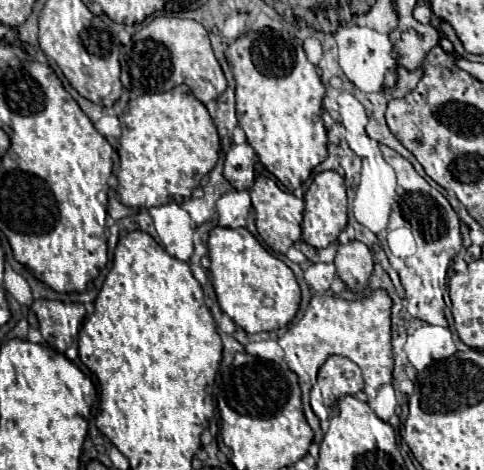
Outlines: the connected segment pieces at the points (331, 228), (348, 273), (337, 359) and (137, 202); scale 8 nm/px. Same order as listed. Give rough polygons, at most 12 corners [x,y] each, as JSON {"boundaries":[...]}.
{"boundaries":[[[315,174],[305,192],[303,240],[337,242],[347,226],[343,178]],[[363,242],[339,244],[337,276],[361,292],[373,272],[373,254]],[[329,356],[310,391],[321,420],[341,396],[363,390],[361,370],[343,356]],[[181,84],[129,100],[119,200],[191,196],[217,164],[205,104]]]}

